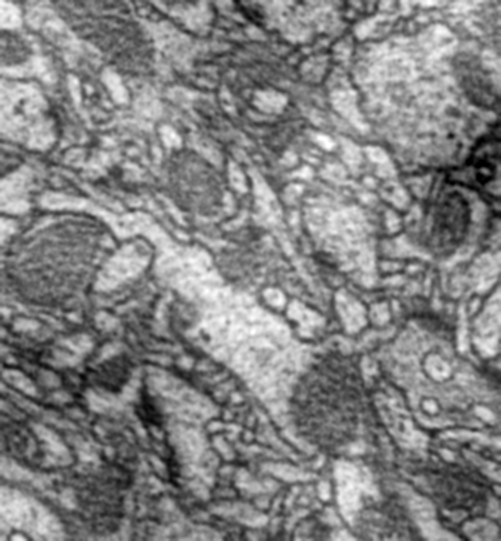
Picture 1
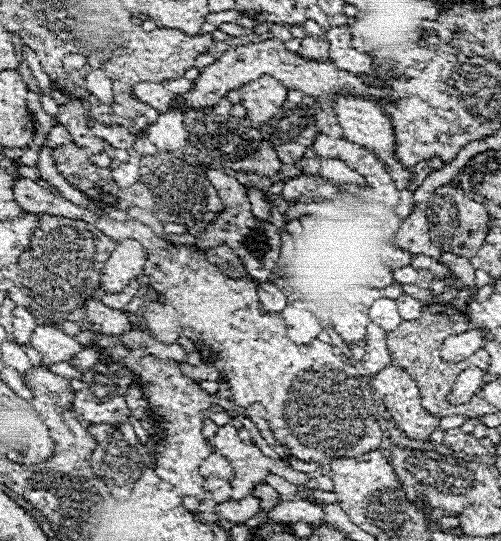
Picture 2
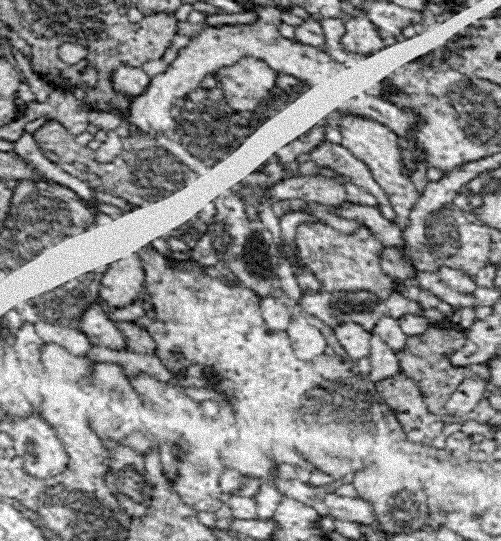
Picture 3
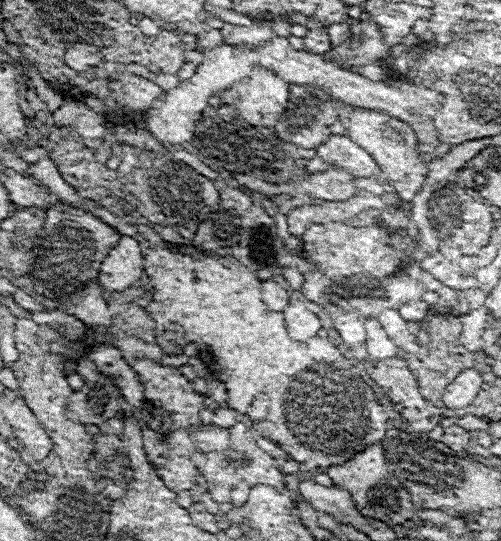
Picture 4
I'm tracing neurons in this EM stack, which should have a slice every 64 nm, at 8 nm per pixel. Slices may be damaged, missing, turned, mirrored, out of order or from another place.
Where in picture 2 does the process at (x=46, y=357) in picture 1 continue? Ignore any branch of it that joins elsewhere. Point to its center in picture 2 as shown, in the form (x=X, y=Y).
(x=87, y=358)

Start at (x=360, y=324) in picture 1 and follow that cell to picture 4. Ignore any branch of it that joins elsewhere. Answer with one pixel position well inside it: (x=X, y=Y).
(x=352, y=330)

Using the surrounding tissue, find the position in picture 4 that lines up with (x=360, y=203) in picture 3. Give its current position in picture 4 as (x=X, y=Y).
(x=367, y=195)

